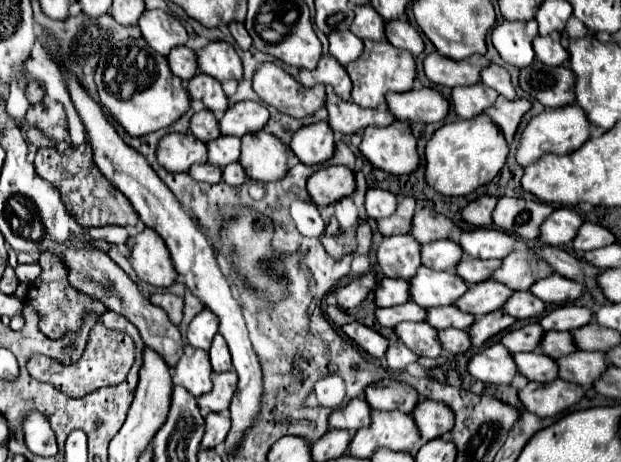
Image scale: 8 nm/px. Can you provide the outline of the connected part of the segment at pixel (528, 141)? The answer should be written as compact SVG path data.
M578 104L544 110L542 114L534 116L522 130L520 144L516 150L516 162L520 166L528 166L530 162L538 160L542 154L570 154L588 140L588 130L590 130L590 122Z

